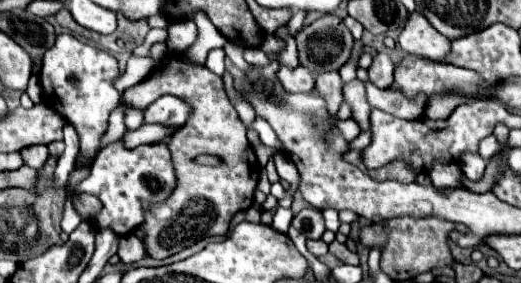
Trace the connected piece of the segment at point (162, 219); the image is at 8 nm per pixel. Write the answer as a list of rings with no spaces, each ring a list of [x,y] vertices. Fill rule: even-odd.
[[[181,53],[165,57],[163,65],[137,85],[125,89],[123,103],[144,110],[163,95],[179,95],[191,103],[193,113],[179,129],[179,135],[171,137],[169,151],[177,163],[177,189],[169,201],[161,205],[147,205],[145,215],[145,245],[147,255],[153,259],[165,259],[203,237],[225,235],[231,217],[239,209],[253,205],[253,193],[259,181],[259,165],[245,137],[245,127],[237,117],[225,89],[223,79],[203,65],[187,61]],[[201,153],[213,153],[223,159],[219,167],[203,167],[193,163],[193,157]]]

